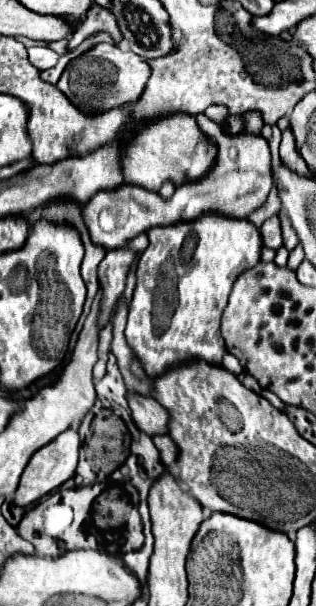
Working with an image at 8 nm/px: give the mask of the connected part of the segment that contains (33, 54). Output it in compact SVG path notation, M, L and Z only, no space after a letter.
M47 46L29 48L27 52L29 52L29 60L31 60L31 64L37 66L39 70L47 70L47 68L55 66L55 64L57 64L57 58L59 58L59 54L53 52L53 50L47 48Z

